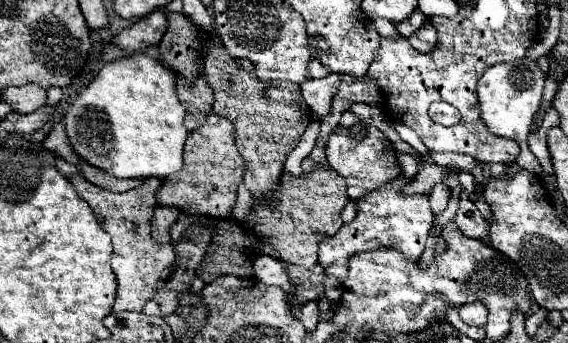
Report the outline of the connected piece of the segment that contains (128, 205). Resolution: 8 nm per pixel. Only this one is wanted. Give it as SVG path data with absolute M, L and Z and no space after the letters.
M81 174L69 176L73 188L77 194L91 206L91 210L97 216L97 222L103 226L103 230L113 240L113 272L117 276L117 298L113 304L113 312L143 312L143 306L147 300L151 300L157 294L157 284L163 278L163 274L171 268L175 262L175 252L169 244L157 244L151 238L151 216L157 206L155 192L161 184L161 178L145 178L141 186L129 190L129 192L107 192L91 182L87 182Z

